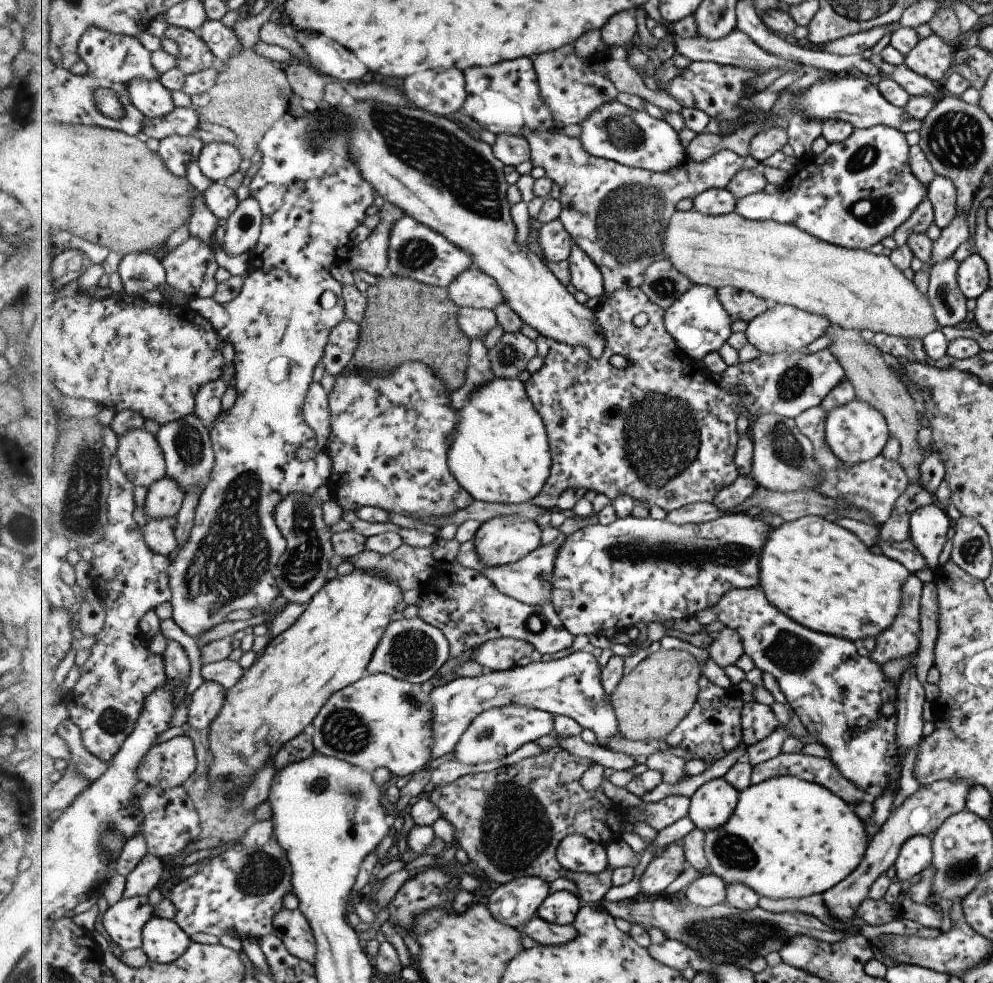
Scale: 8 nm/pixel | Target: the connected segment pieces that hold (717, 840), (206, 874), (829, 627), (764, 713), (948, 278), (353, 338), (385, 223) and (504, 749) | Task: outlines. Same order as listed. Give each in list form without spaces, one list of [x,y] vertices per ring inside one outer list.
[[[781,775],[773,777],[767,782],[754,785],[748,790],[742,792],[739,806],[736,808],[735,816],[727,823],[727,826],[719,830],[708,831],[705,843],[705,852],[709,861],[709,867],[712,872],[719,875],[726,882],[726,885],[744,884],[756,890],[760,896],[768,897],[773,900],[782,900],[787,898],[803,898],[814,894],[822,894],[836,887],[843,882],[856,868],[860,867],[864,857],[864,852],[870,842],[867,838],[863,820],[855,814],[853,806],[848,805],[838,794],[832,793],[824,785],[811,783],[801,780],[793,775]]]
[[[273,820],[254,824],[237,844],[230,846],[218,857],[212,856],[199,861],[199,871],[173,889],[171,900],[178,908],[176,921],[191,937],[194,943],[196,934],[210,934],[222,938],[228,934],[241,940],[246,938],[264,939],[275,932],[276,916],[285,910],[284,896],[294,894],[294,876],[287,850],[277,842]]]
[[[818,515],[786,521],[771,533],[762,556],[762,574],[763,583],[758,587],[772,605],[812,631],[852,642],[875,638],[893,624],[899,612],[903,583],[912,575],[900,562],[884,554],[876,556],[858,536]]]
[[[756,699],[746,704],[743,711],[743,724],[745,727],[744,742],[748,746],[756,745],[770,737],[781,726],[774,710]]]
[[[952,257],[932,266],[929,272],[927,296],[940,328],[956,327],[967,315],[967,299],[957,286],[958,262]]]
[[[351,319],[344,320],[331,335],[327,354],[323,359],[326,373],[334,376],[342,375],[344,370],[354,361],[361,344],[361,325]]]
[[[389,201],[381,208],[381,224],[370,237],[353,250],[345,259],[351,270],[363,270],[379,278],[389,273],[391,264],[391,237],[395,225],[404,219],[406,212]]]
[[[511,703],[506,707],[488,710],[477,718],[467,734],[460,740],[455,752],[456,759],[466,765],[476,765],[510,756],[529,742],[536,744],[537,740],[544,736],[555,736],[556,718],[550,712],[532,709],[521,703]]]

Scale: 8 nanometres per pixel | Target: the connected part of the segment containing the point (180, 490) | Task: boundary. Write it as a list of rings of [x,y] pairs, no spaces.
[[[168,476],[149,490],[144,508],[149,519],[175,517],[184,506],[184,498],[186,498],[185,489]]]

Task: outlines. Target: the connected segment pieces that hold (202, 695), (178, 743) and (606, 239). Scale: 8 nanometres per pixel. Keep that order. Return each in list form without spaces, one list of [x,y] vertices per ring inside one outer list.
[[[205,681],[193,694],[187,723],[200,731],[210,730],[227,704],[229,691],[215,681]]]
[[[185,734],[158,744],[150,752],[139,774],[149,786],[165,790],[182,787],[198,770],[198,756],[192,738]]]
[[[532,128],[526,129],[522,136],[532,146],[534,166],[543,167],[547,176],[551,177],[562,188],[563,212],[560,220],[572,234],[577,244],[590,254],[590,257],[602,270],[607,297],[611,297],[620,290],[642,287],[646,283],[648,268],[656,263],[656,256],[664,253],[671,219],[679,210],[679,203],[682,200],[696,200],[699,195],[711,189],[729,189],[732,180],[735,180],[740,172],[758,169],[762,163],[753,155],[742,157],[729,148],[719,154],[712,153],[704,163],[697,162],[690,157],[683,166],[660,173],[593,156],[587,152],[581,138],[570,138],[566,134],[538,131]]]

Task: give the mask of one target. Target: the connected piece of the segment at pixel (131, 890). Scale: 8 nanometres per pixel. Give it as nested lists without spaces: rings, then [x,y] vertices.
[[[148,853],[127,877],[127,889],[124,897],[148,896],[152,890],[158,888],[164,876],[163,860]]]

